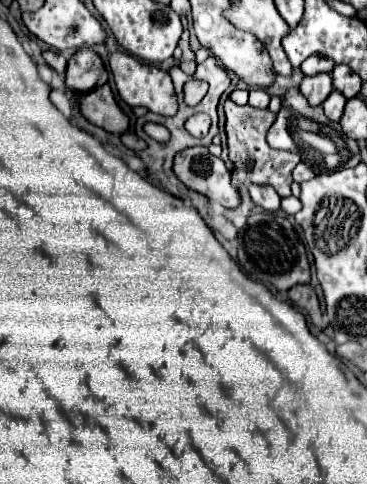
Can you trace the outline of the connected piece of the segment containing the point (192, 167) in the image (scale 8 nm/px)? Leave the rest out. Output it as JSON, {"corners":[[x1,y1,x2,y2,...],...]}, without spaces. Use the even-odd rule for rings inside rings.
{"corners":[[191,147,175,155,173,171,187,187,227,209,241,205,241,195,231,183,231,171,225,161,211,155,207,147]]}

